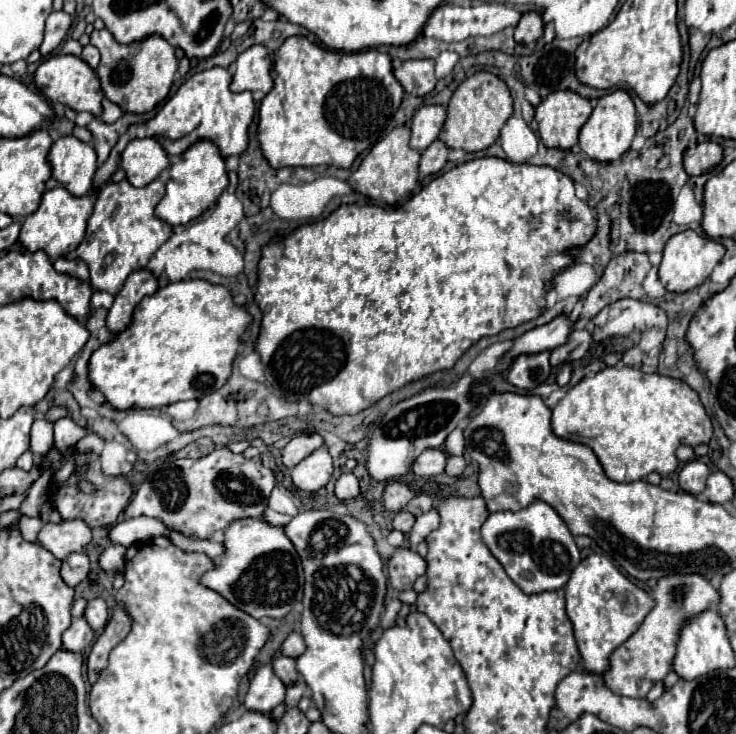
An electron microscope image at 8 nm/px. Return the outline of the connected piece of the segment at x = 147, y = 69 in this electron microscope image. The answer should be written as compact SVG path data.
M101 29L91 33L91 45L101 53L101 63L97 67L101 91L105 99L119 105L125 113L149 113L169 95L177 71L177 57L175 49L161 37L149 37L135 45L119 45L107 29Z

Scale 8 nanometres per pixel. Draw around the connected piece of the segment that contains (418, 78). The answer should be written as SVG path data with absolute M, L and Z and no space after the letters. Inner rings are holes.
M411 59L405 61L395 71L397 81L403 85L403 89L411 95L423 97L429 91L435 89L435 61L433 59Z

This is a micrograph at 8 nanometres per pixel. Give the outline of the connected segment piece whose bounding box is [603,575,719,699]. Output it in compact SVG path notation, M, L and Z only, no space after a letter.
M669 575L659 579L653 591L653 599L657 603L653 611L647 615L639 631L611 655L611 669L603 673L607 687L617 695L643 699L649 689L671 671L677 635L683 621L715 607L719 603L719 591L713 589L711 583L701 575Z

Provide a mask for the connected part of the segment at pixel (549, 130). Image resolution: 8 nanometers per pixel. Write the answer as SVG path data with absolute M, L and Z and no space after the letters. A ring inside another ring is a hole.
M555 91L547 99L541 101L541 105L535 109L535 119L539 123L539 139L545 147L551 149L571 149L577 143L579 129L587 123L591 115L591 103L585 97L579 97L571 91Z

